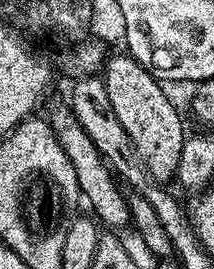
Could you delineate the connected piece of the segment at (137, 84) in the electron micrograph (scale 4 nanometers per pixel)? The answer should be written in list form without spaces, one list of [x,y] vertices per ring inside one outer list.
[[[127,54],[109,55],[102,69],[102,79],[106,94],[110,94],[110,106],[114,106],[114,114],[118,114],[122,130],[130,134],[130,142],[134,142],[134,150],[144,164],[144,169],[157,184],[167,185],[168,179],[171,181],[175,177],[180,165],[186,131],[179,110],[164,93],[165,85]]]

